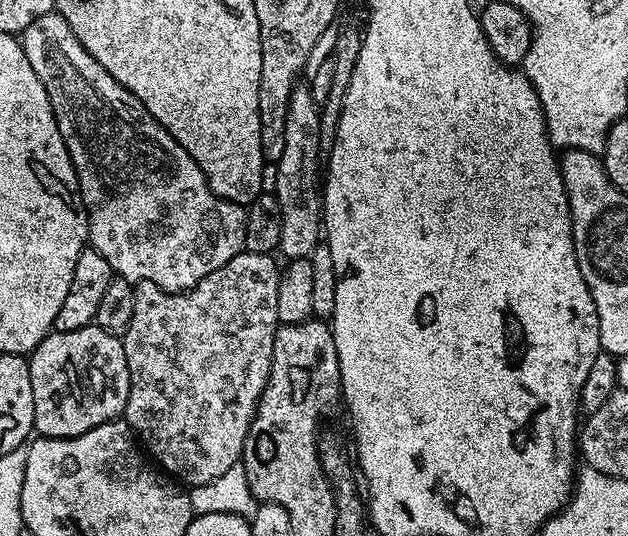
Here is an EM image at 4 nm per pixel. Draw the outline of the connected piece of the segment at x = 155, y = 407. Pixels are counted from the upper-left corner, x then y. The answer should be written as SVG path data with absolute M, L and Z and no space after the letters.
M246 251L238 253L233 255L233 259L229 259L229 263L225 263L220 269L198 281L192 289L181 293L167 293L161 287L157 287L157 283L149 283L148 281L140 281L135 285L133 323L129 323L129 331L125 331L125 335L121 338L125 347L125 359L127 360L129 379L131 380L125 420L137 434L138 440L145 446L146 452L172 478L178 479L184 486L192 487L207 484L211 480L222 476L234 465L240 464L243 456L243 444L247 441L255 412L259 409L259 400L263 398L263 392L271 374L275 332L279 330L280 326L279 316L277 315L277 287L279 286L281 269L278 264L275 266L275 259L269 253L249 253Z

